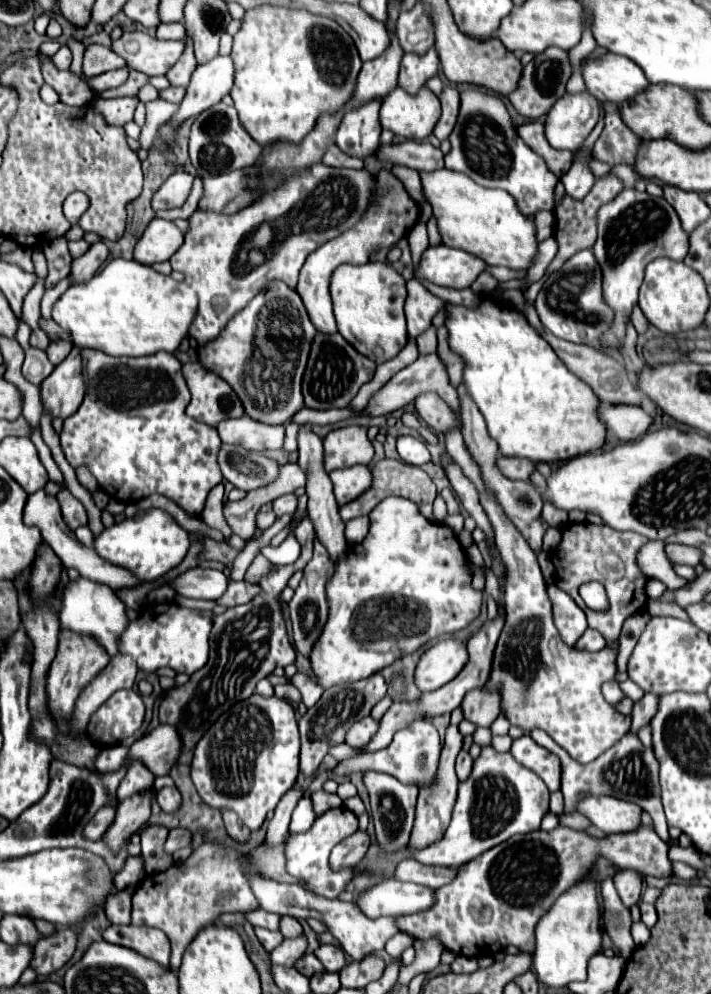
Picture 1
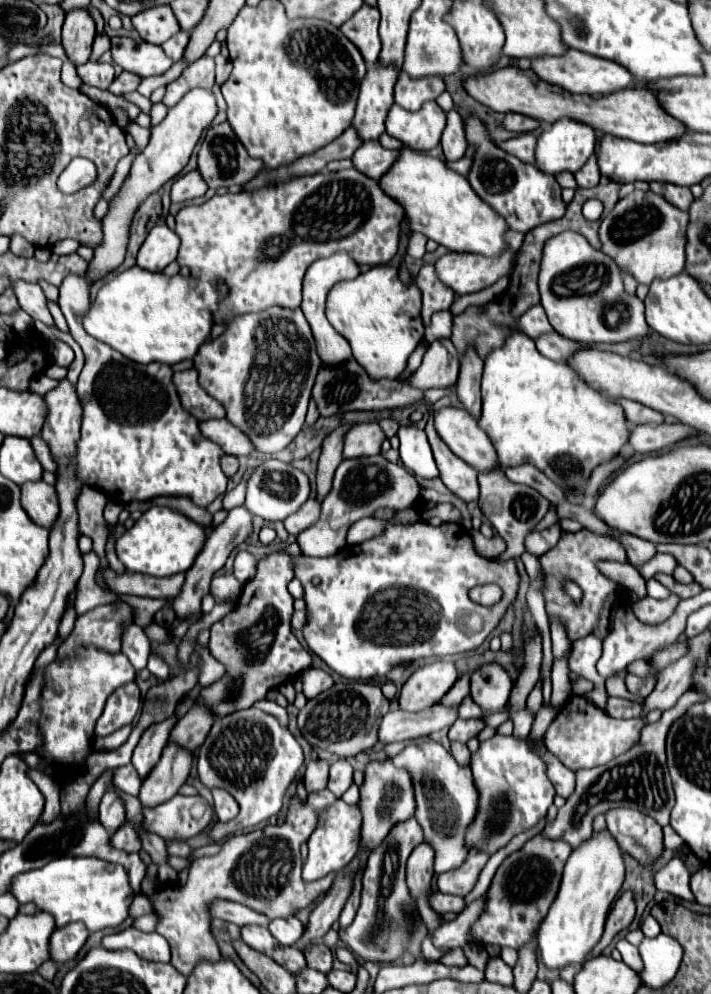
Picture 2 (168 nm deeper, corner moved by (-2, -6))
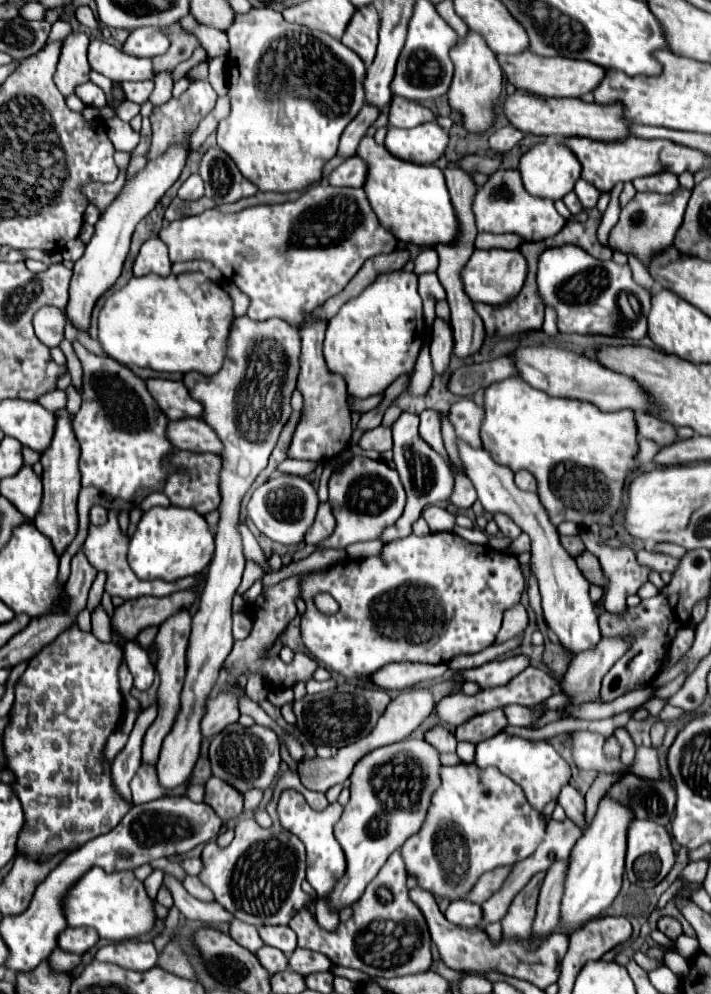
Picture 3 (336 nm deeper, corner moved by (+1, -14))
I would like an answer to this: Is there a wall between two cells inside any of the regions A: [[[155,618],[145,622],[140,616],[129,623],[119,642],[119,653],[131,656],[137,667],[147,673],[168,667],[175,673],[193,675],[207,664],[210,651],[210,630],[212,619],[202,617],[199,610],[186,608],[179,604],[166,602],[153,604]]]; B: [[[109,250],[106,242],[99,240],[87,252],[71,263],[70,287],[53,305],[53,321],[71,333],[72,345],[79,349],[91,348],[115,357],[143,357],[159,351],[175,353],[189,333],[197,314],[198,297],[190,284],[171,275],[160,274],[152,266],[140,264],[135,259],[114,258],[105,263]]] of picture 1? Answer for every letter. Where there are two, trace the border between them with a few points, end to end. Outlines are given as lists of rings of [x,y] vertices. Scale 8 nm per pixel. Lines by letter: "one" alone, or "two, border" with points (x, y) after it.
A: one
B: two, border (105, 264), (85, 282), (70, 286)

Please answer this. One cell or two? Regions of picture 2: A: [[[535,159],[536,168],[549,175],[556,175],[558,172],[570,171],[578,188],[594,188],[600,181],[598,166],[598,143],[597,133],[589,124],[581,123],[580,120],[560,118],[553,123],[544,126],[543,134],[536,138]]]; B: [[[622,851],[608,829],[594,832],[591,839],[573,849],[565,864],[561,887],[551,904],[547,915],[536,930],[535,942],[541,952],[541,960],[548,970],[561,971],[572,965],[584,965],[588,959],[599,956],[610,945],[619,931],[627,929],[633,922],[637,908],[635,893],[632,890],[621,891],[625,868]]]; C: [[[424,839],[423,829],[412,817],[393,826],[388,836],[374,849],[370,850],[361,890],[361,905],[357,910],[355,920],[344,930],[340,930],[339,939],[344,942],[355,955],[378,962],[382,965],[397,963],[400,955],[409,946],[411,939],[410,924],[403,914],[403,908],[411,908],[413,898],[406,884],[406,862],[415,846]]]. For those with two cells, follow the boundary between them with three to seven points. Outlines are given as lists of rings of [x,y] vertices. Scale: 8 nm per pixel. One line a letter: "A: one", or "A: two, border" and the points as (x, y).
A: two, border (596, 152), (584, 162), (574, 173)
B: two, border (621, 891), (609, 907), (603, 933), (588, 958)
C: one

